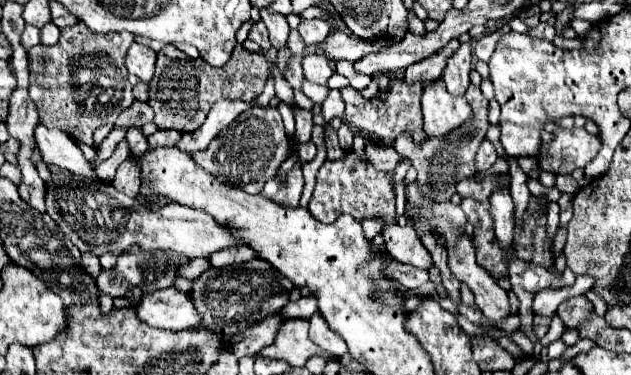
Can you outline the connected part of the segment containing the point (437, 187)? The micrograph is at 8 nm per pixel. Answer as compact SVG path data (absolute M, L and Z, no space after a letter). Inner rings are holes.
M469 84L469 90L467 90L465 98L467 98L467 102L471 104L471 108L475 112L475 118L469 124L453 130L451 134L447 134L443 138L429 138L421 146L411 144L411 138L407 134L401 134L395 140L395 150L401 156L409 158L411 164L413 164L413 168L417 170L417 184L421 188L421 194L429 196L431 200L437 200L437 202L449 202L451 196L455 194L457 182L463 180L463 178L471 178L475 174L473 172L473 160L475 160L477 148L479 148L481 140L485 138L485 132L489 128L489 120L487 120L489 100L483 96L481 88Z

